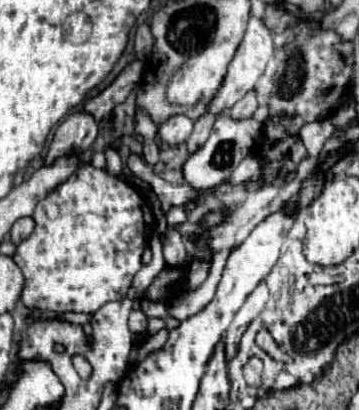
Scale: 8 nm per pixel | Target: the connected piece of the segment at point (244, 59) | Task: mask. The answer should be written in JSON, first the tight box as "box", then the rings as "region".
{"box":[186,17,274,153],"region":[[[250,17],[248,31],[246,31],[246,35],[244,35],[244,41],[240,43],[240,47],[238,47],[238,51],[236,51],[236,55],[234,55],[234,59],[232,59],[232,63],[230,63],[230,67],[228,67],[228,75],[226,75],[226,79],[224,79],[218,95],[216,95],[214,101],[210,103],[208,113],[194,123],[194,131],[192,131],[192,135],[188,137],[188,141],[186,141],[188,153],[198,151],[198,149],[204,145],[204,141],[208,139],[214,121],[216,121],[220,115],[228,113],[228,109],[230,109],[238,99],[242,99],[250,89],[254,89],[256,81],[258,81],[260,75],[264,73],[264,69],[266,69],[266,65],[268,65],[268,61],[270,61],[272,55],[274,55],[274,43],[272,43],[272,33],[270,33],[270,29],[264,25],[262,19]]]}

